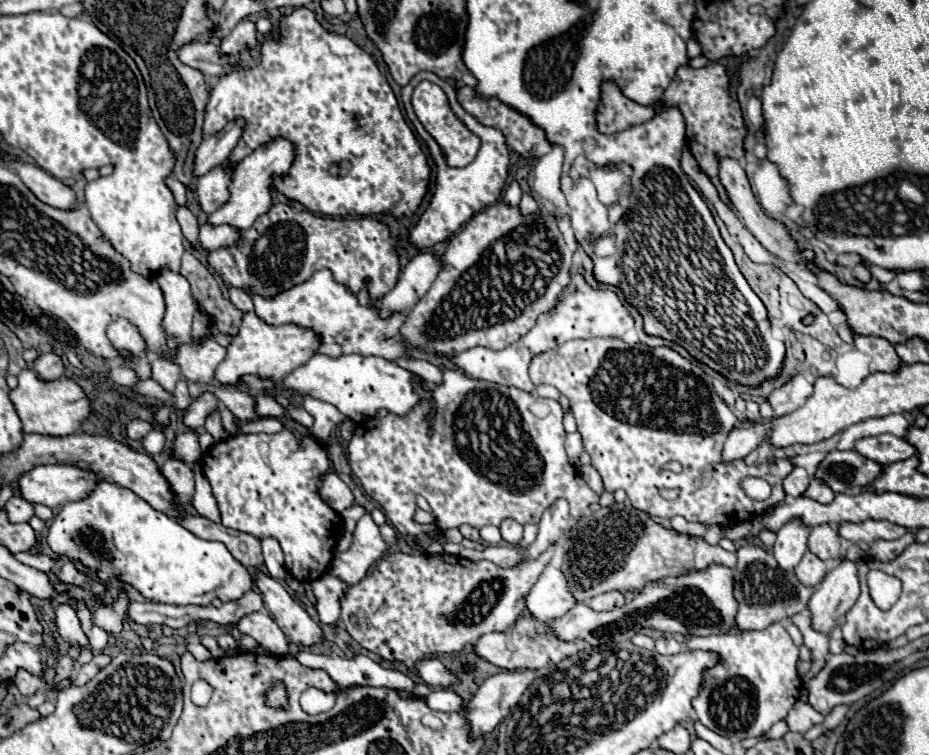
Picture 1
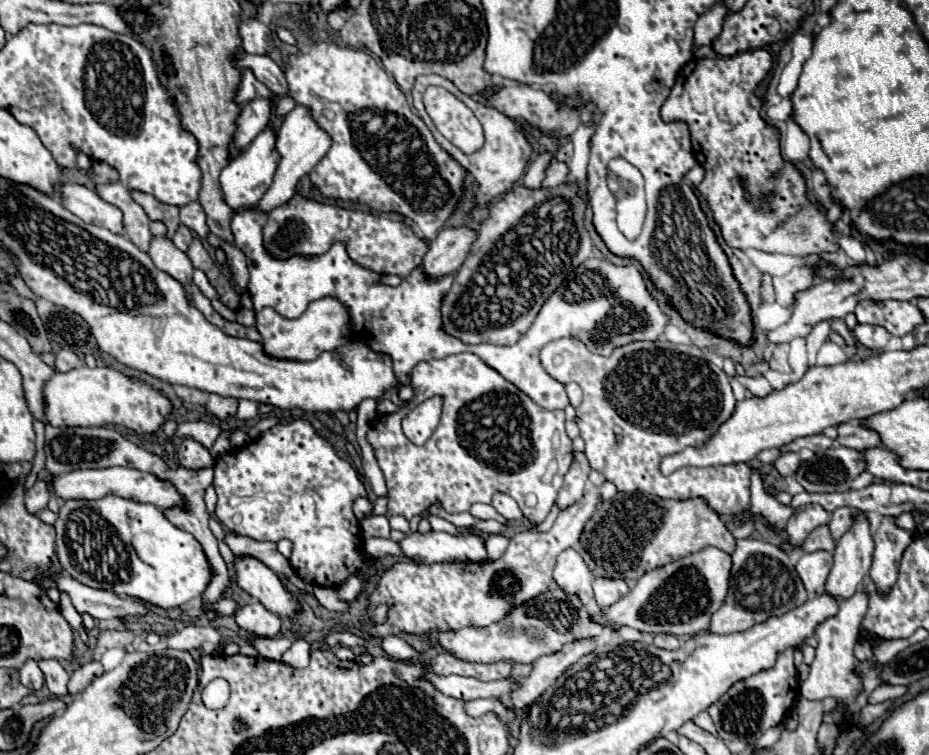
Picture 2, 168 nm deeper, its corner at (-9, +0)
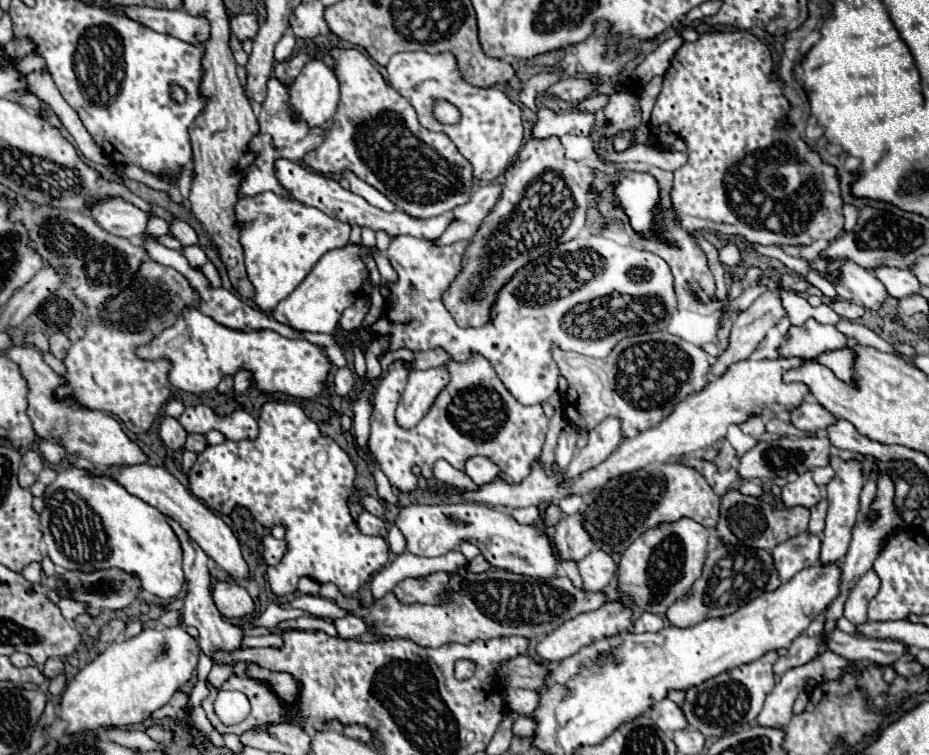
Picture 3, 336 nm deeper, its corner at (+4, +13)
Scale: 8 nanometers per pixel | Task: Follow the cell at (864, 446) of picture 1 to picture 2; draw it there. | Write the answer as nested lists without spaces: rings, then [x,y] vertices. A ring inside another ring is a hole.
[[[850,420],[846,424],[838,424],[836,430],[838,430],[836,440],[842,446],[848,446],[848,448],[854,448],[854,450],[866,450],[866,448],[872,448],[872,446],[880,446],[880,436],[874,430],[862,428],[854,420]]]

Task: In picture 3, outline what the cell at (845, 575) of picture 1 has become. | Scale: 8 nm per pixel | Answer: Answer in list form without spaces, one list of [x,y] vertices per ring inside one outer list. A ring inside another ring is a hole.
[[[837,455],[831,459],[831,467],[835,469],[835,477],[827,485],[827,501],[829,501],[829,511],[827,511],[827,525],[823,531],[821,539],[821,565],[831,565],[837,563],[847,555],[849,543],[851,543],[851,531],[857,525],[857,513],[859,513],[859,495],[863,487],[863,475],[861,475],[861,463],[859,461],[841,461]]]

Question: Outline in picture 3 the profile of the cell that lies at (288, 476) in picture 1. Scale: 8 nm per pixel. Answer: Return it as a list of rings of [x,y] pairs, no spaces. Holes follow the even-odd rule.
[[[269,401],[261,407],[261,415],[257,419],[259,435],[257,439],[243,441],[225,441],[221,445],[207,445],[203,453],[199,453],[191,473],[189,487],[191,493],[201,499],[209,509],[231,515],[235,509],[247,509],[255,521],[263,527],[283,525],[287,529],[287,553],[281,563],[267,569],[269,585],[275,595],[287,595],[297,591],[299,577],[311,577],[319,583],[335,583],[343,595],[353,595],[361,585],[365,585],[371,575],[385,567],[389,561],[389,545],[383,537],[367,537],[359,531],[357,523],[349,513],[347,499],[353,489],[355,467],[347,453],[329,437],[323,437],[317,423],[311,421],[303,409],[295,403],[279,403]]]

